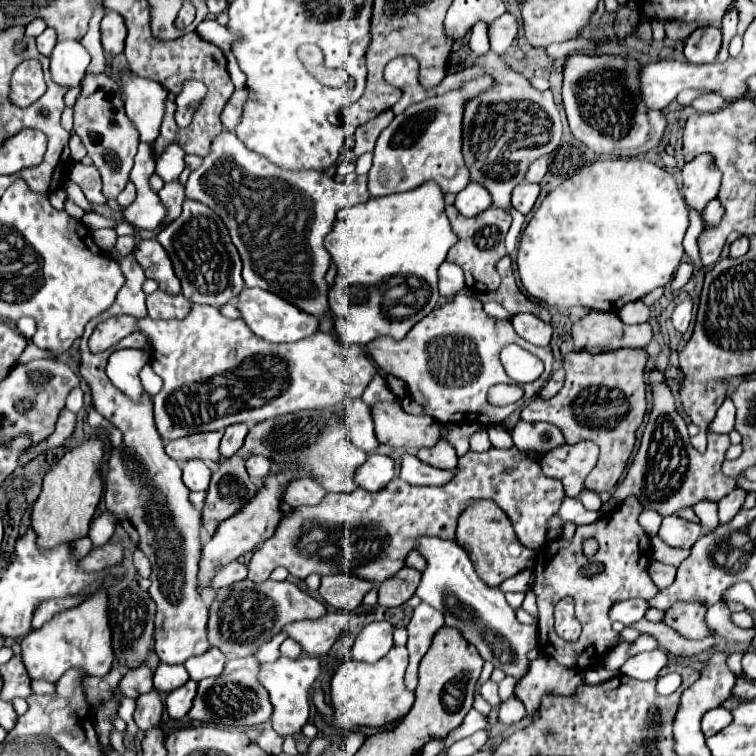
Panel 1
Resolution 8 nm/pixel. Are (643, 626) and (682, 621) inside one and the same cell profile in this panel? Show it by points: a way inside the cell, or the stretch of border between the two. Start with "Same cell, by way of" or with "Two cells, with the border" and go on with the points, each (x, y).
Two cells, with the border (661, 622), (670, 626), (673, 630), (677, 631), (677, 634), (685, 638), (702, 640), (703, 638), (715, 636)

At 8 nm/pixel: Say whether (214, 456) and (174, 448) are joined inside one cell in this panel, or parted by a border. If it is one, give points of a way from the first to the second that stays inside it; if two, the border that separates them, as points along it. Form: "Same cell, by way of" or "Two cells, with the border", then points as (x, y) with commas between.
Same cell, by way of (194, 449)

